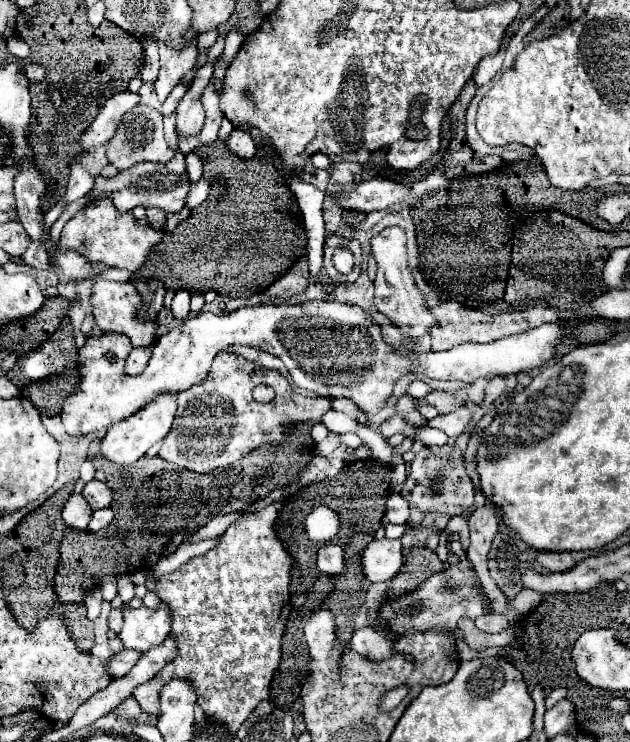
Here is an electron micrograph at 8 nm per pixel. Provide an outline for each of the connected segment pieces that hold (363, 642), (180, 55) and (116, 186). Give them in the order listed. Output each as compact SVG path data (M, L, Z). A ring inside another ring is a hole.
M370 626L356 630L352 640L348 642L348 646L356 650L356 654L366 656L368 660L390 660L394 656L394 644L394 640L376 634L376 630L372 630Z
M146 36L146 42L154 42L160 48L160 74L156 80L156 94L164 102L170 90L178 84L180 76L194 68L198 58L198 44L184 44L180 52L172 52L168 44L160 44L160 40L152 40L152 36Z
M176 152L172 160L164 162L164 164L154 164L154 162L144 162L144 164L136 164L124 172L118 172L114 178L102 178L98 175L95 178L94 188L86 194L86 206L94 204L98 198L110 198L114 208L124 214L134 210L136 206L142 208L162 208L166 212L178 212L184 206L184 198L186 192L190 188L188 182L188 174L186 174L186 164L184 164L184 154Z

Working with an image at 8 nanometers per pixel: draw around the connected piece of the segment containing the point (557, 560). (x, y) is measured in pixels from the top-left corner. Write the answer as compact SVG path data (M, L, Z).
M536 552L536 560L550 572L564 572L576 564L568 552Z

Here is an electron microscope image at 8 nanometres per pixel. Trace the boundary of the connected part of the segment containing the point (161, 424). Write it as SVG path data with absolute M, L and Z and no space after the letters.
M172 394L158 396L152 404L144 406L140 412L136 412L128 420L124 420L120 424L114 424L106 430L106 436L100 440L100 446L98 446L100 456L110 460L110 462L122 464L122 466L134 464L138 458L142 458L146 454L146 450L152 444L156 444L158 440L162 440L170 432L174 414L176 414L176 396L172 396Z

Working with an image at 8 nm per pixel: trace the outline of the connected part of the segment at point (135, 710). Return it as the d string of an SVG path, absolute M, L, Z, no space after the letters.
M134 696L122 700L118 704L116 712L118 712L118 720L122 720L122 722L138 722L140 720L140 714L142 714L142 710L140 710L138 702L134 700Z

